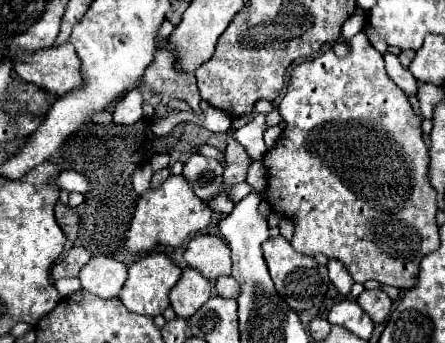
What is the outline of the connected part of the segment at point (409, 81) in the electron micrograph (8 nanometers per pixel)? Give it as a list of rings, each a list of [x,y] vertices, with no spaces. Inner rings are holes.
[[[390,52],[384,56],[384,62],[386,62],[386,72],[388,72],[388,76],[390,76],[408,96],[416,94],[416,90],[418,90],[418,80],[410,74],[410,70],[404,70],[404,68],[400,66],[398,58],[392,56]]]

